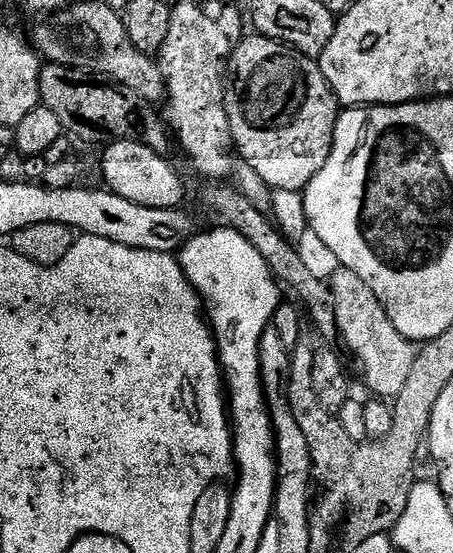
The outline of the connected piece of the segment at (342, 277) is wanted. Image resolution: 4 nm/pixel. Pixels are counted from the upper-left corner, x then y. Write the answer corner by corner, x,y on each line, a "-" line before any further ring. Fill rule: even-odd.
340,269
327,282
334,294
340,342
345,342
350,353
361,362
361,371
373,390
372,394
385,401
392,400
403,389
403,385
407,385
407,376
417,356
414,344
403,338
399,329
395,329
379,297
375,297
375,293
371,293
371,289
367,289
367,285
355,273

